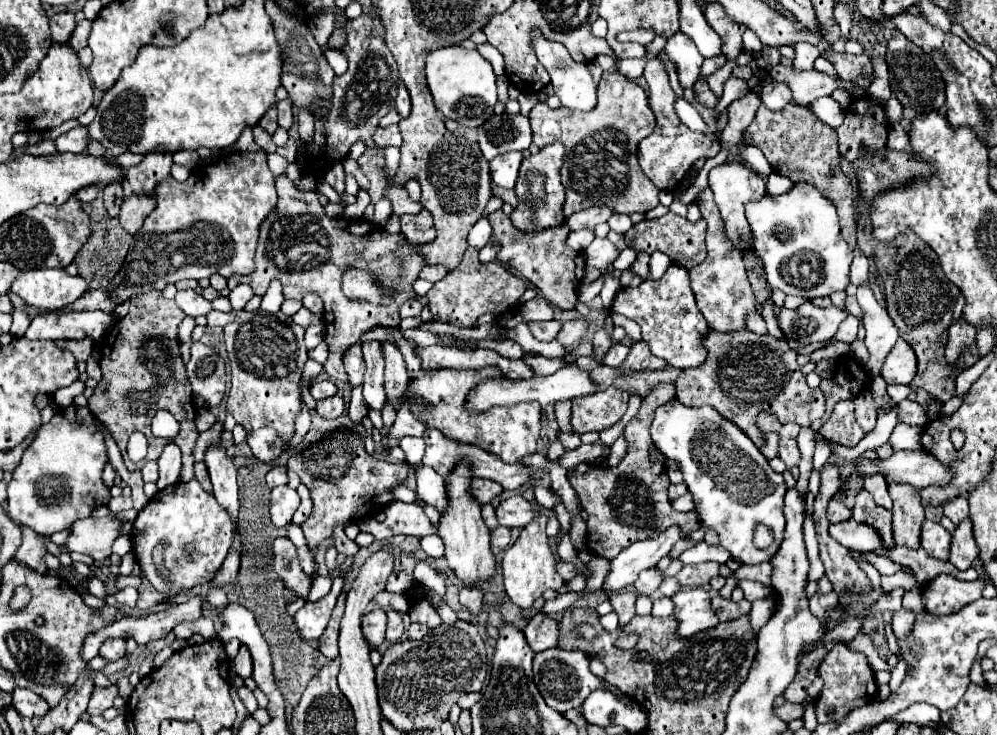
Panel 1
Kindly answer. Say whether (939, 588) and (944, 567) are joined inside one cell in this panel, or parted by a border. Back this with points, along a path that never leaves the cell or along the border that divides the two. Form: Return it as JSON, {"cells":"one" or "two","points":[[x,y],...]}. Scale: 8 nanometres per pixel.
{"cells":"two","points":[[924,585],[932,582],[941,574],[951,575],[964,581],[973,581],[982,575]]}

